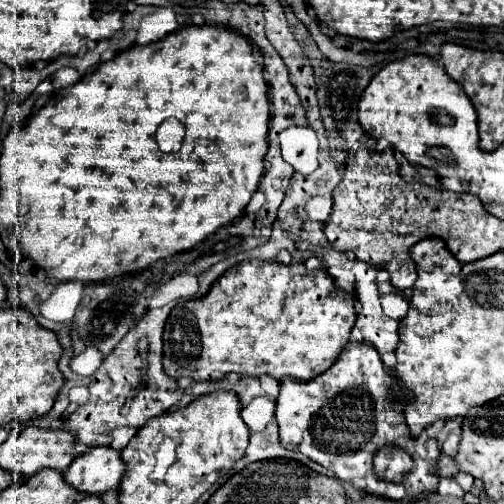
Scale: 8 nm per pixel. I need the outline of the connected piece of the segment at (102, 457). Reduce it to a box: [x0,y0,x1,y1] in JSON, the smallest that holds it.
[63,447,125,495]

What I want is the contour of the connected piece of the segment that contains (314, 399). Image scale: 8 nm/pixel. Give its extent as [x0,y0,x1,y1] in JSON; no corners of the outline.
[275,343,441,499]

